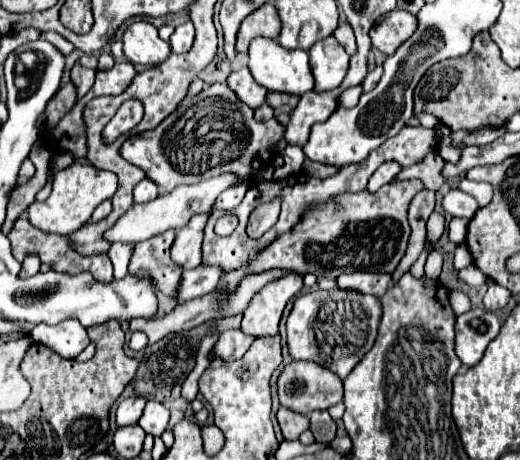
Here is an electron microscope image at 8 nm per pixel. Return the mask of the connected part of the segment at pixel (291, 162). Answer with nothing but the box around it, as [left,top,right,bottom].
[275,145,305,179]

